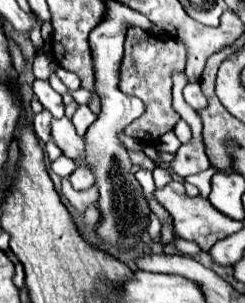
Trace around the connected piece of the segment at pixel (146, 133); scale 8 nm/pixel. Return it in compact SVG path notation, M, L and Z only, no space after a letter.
M130 27L128 29L128 33L126 33L126 51L124 51L124 57L122 57L122 63L120 63L120 83L118 83L118 87L126 95L138 95L146 105L146 113L140 117L142 121L132 123L132 129L128 131L130 137L138 139L144 145L154 147L154 145L158 145L158 141L164 133L172 131L174 123L180 119L180 115L172 109L172 75L176 71L184 71L184 69L186 69L186 45L184 43L180 43L178 39L162 41L162 38L154 37L150 31L144 31L142 27Z

